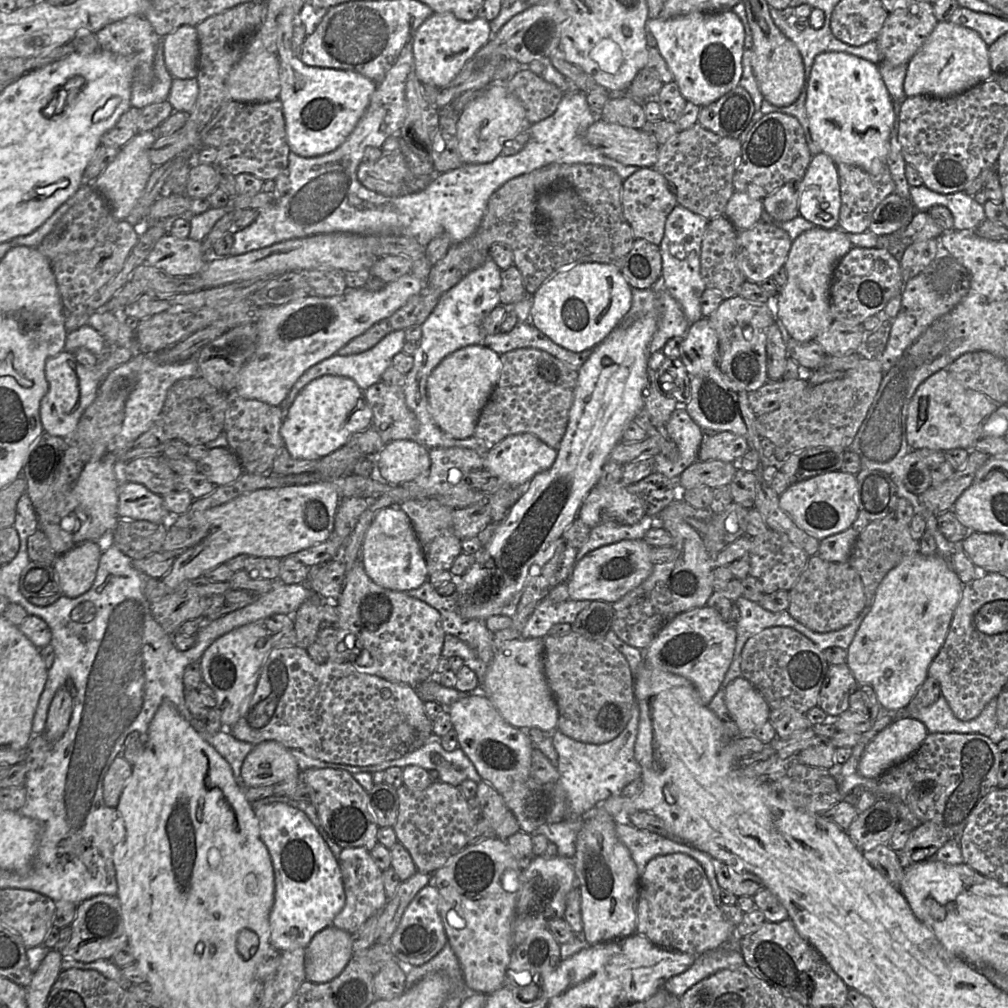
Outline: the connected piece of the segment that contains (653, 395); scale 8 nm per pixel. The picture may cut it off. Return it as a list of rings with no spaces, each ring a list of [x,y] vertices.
[[[648,368],[648,385],[645,388],[645,408],[659,422],[666,424],[676,409],[677,400],[664,392],[658,374]]]

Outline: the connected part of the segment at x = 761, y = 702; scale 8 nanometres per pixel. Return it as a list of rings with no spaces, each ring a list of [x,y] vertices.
[[[743,676],[725,688],[725,704],[742,735],[752,733],[769,720],[770,706],[762,694]]]

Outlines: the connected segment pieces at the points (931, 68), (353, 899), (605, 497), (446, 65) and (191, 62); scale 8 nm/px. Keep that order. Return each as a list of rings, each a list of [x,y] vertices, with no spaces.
[[[938,22],[920,50],[907,64],[904,93],[907,97],[930,96],[948,98],[960,94],[993,77],[990,67],[989,47],[974,30]]]
[[[363,847],[342,848],[337,857],[345,892],[345,904],[332,921],[333,926],[354,933],[369,917],[380,912],[389,900],[381,869],[374,862],[370,851]]]
[[[622,481],[603,486],[595,485],[584,499],[577,517],[591,529],[603,520],[633,525],[645,515],[643,500],[627,489]]]
[[[452,13],[432,14],[418,27],[413,41],[413,61],[419,81],[438,88],[447,85],[491,38],[490,23],[480,16],[466,22]]]
[[[183,25],[161,38],[165,65],[169,73],[179,79],[196,78],[200,56],[196,27]]]

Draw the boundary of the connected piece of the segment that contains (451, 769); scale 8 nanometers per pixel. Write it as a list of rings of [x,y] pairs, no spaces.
[[[433,732],[429,740],[427,740],[427,742],[422,747],[414,751],[411,751],[410,753],[406,754],[405,756],[399,759],[384,761],[382,763],[369,766],[352,766],[348,764],[325,762],[316,758],[309,757],[297,749],[290,749],[290,751],[292,755],[295,757],[298,767],[301,771],[309,768],[331,768],[331,769],[345,770],[350,774],[359,772],[374,773],[376,771],[385,771],[390,767],[404,768],[409,765],[417,765],[426,770],[438,771],[439,773],[438,780],[456,787],[459,787],[460,784],[466,779],[473,780],[477,784],[482,780],[482,777],[477,772],[475,766],[461,748],[458,747],[454,751],[446,751],[441,745],[440,738],[436,737],[433,734]]]

